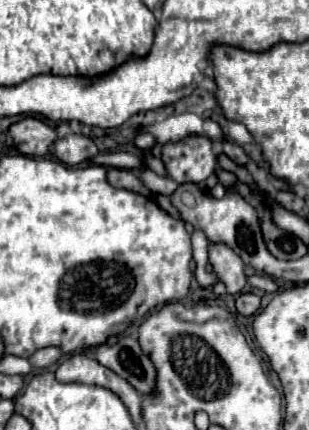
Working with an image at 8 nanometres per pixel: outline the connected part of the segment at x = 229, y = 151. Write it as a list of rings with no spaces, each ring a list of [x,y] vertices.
[[[224,139],[224,143],[222,143],[222,153],[228,155],[236,165],[242,165],[242,167],[246,167],[250,161],[250,157],[244,153],[244,149],[240,145],[228,141],[228,139]]]

